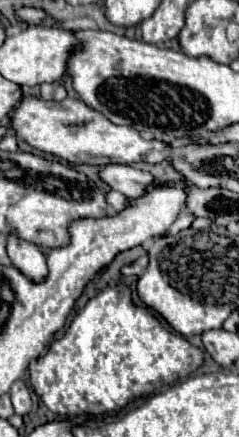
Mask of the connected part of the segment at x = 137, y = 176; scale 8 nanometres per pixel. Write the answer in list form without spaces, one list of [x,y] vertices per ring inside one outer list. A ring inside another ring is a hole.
[[[122,164],[104,166],[100,170],[100,178],[110,184],[112,190],[118,190],[128,198],[142,198],[142,194],[146,194],[152,184],[164,184],[164,180],[154,178],[150,172]]]

